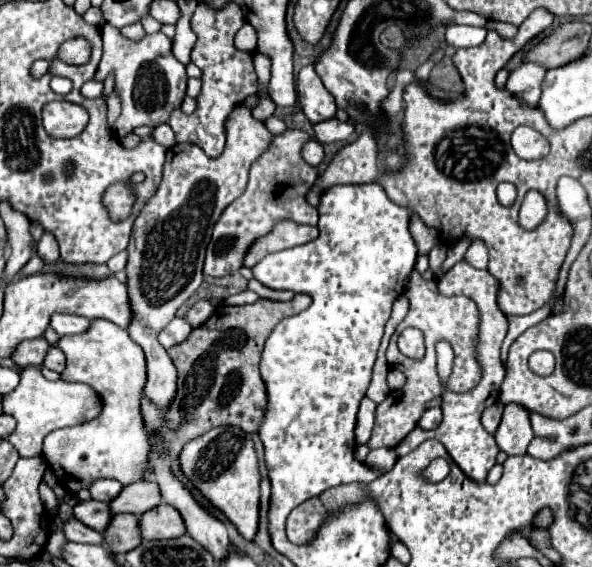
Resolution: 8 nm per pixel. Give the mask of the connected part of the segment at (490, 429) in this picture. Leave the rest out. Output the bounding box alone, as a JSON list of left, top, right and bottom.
[482,402,504,434]

